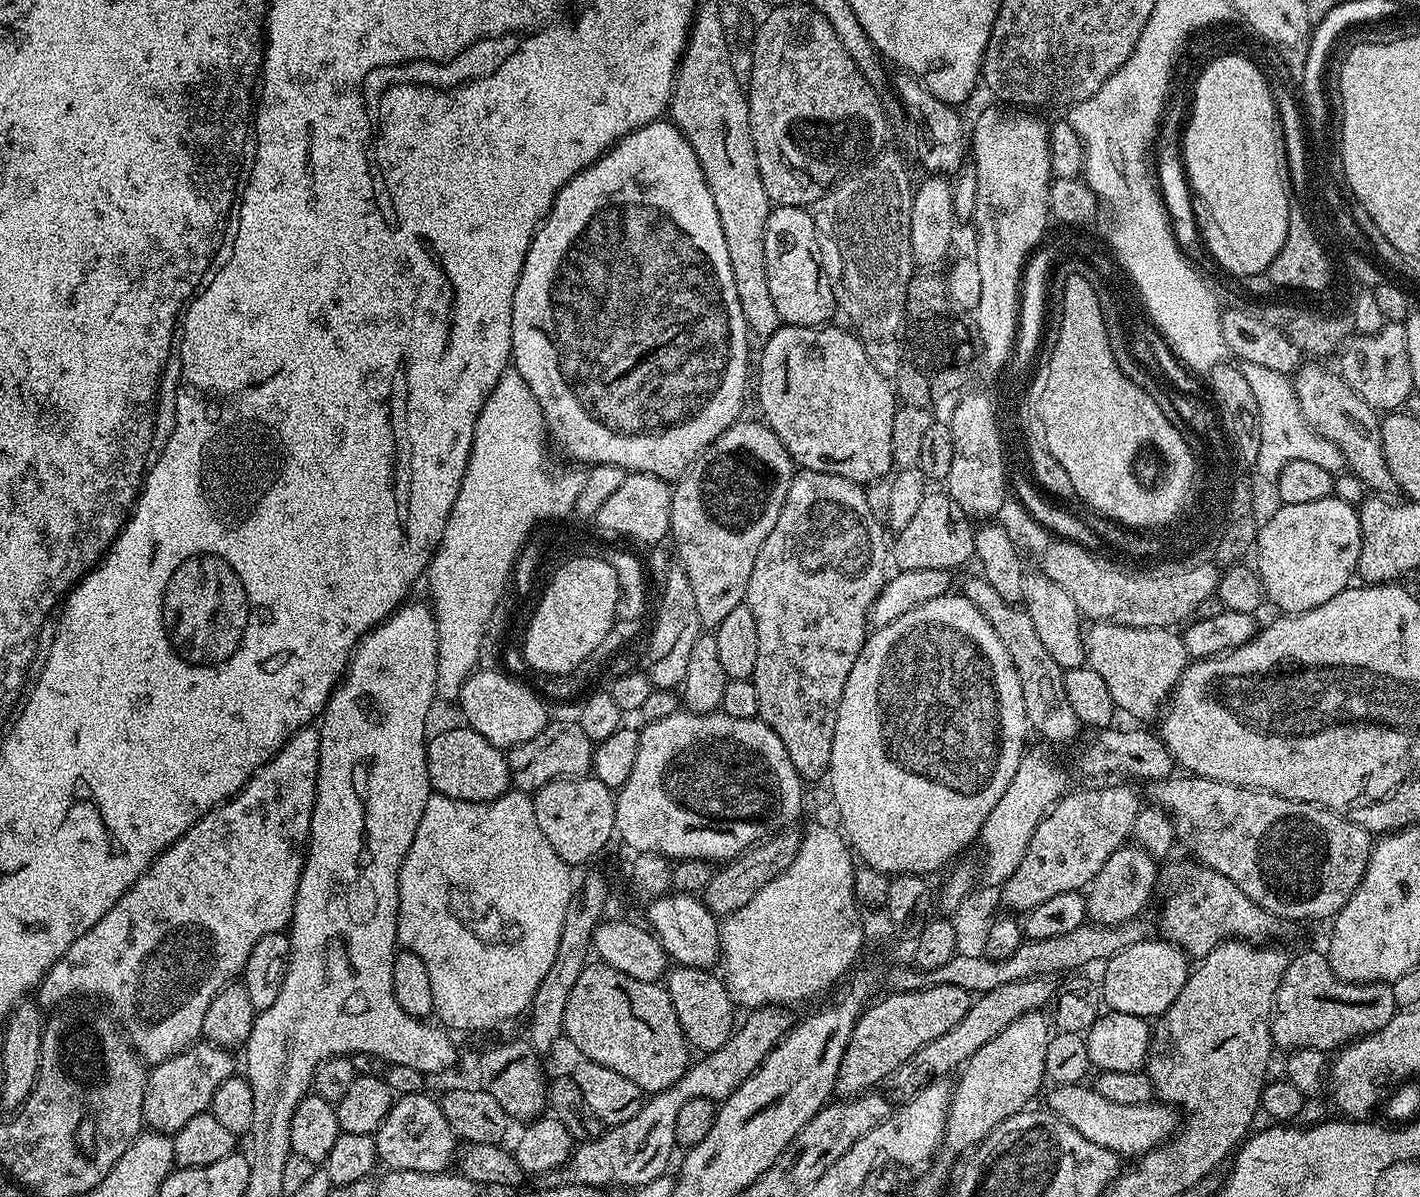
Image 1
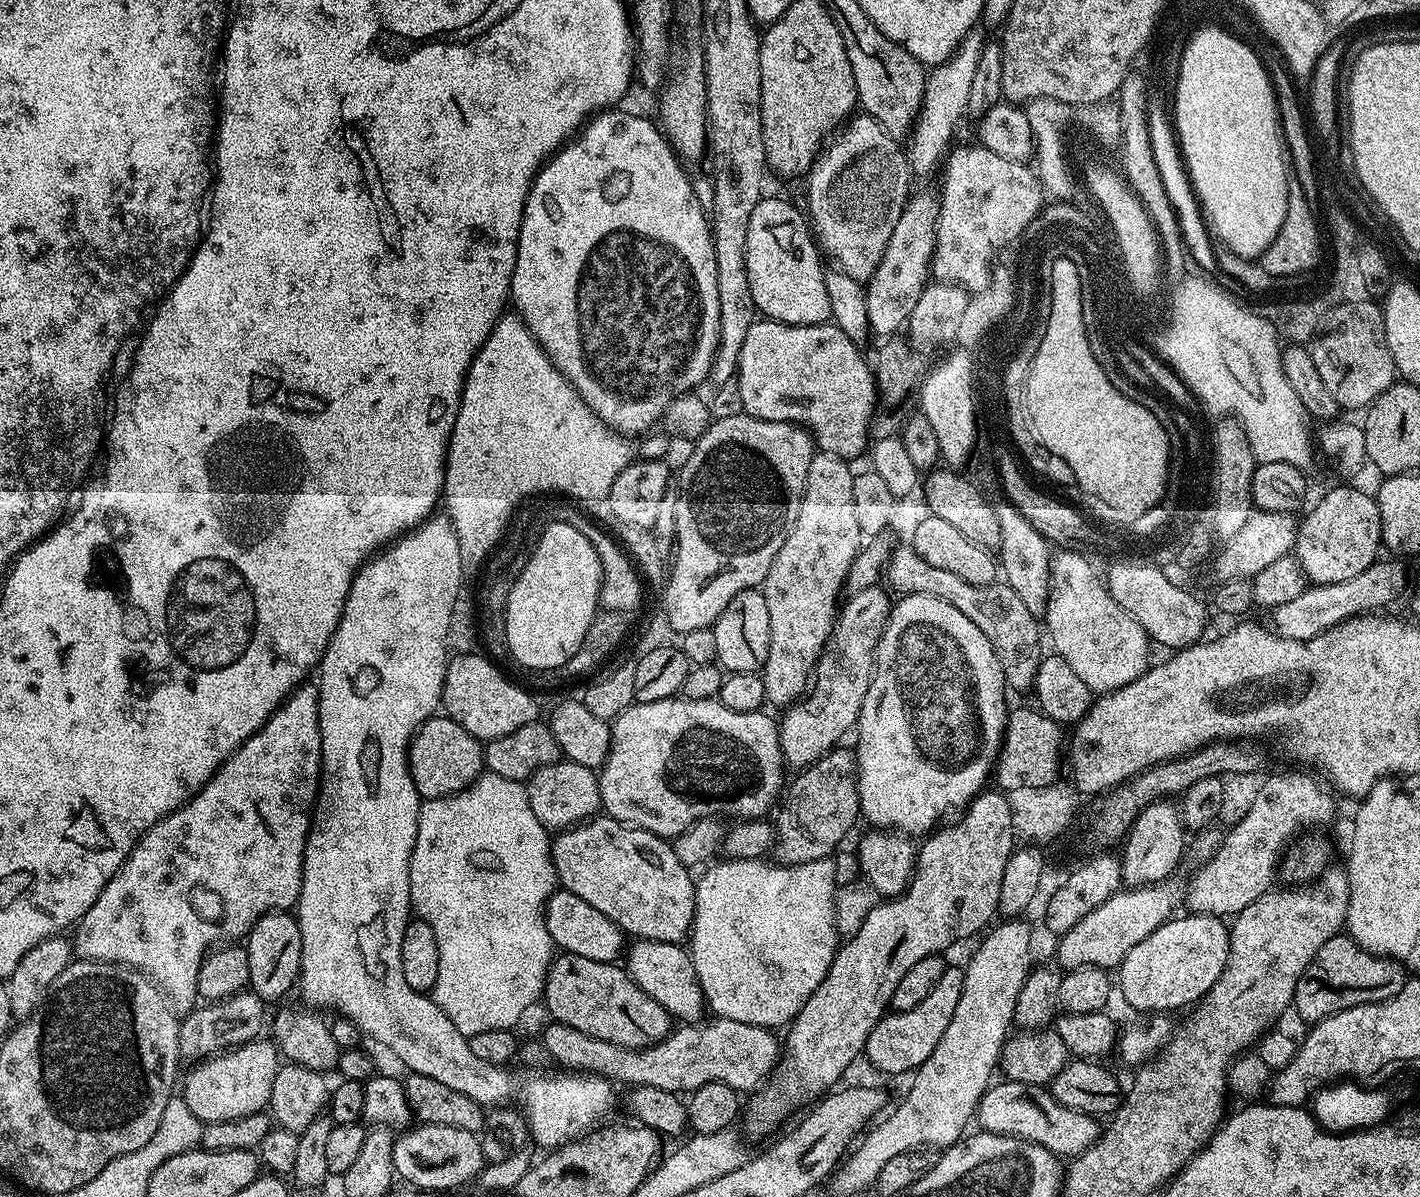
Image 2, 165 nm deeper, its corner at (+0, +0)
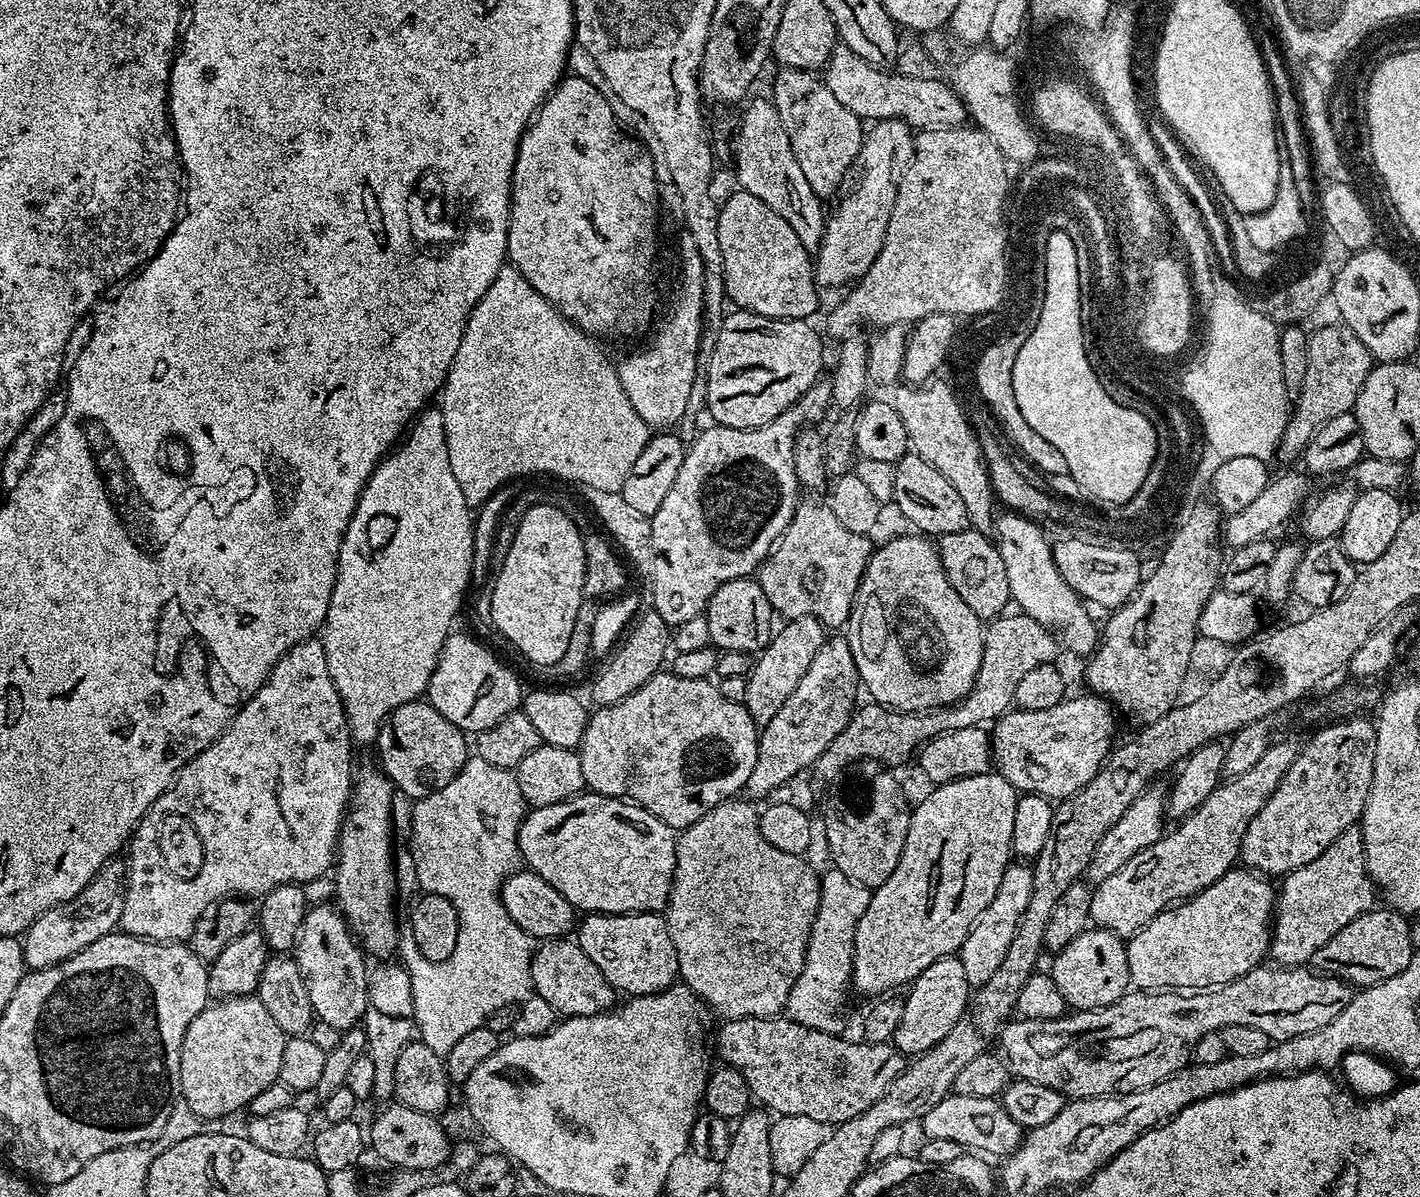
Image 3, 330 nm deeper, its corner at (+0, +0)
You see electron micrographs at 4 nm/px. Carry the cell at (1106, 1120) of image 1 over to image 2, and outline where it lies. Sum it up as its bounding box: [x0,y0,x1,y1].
[975,1080,1102,1158]

